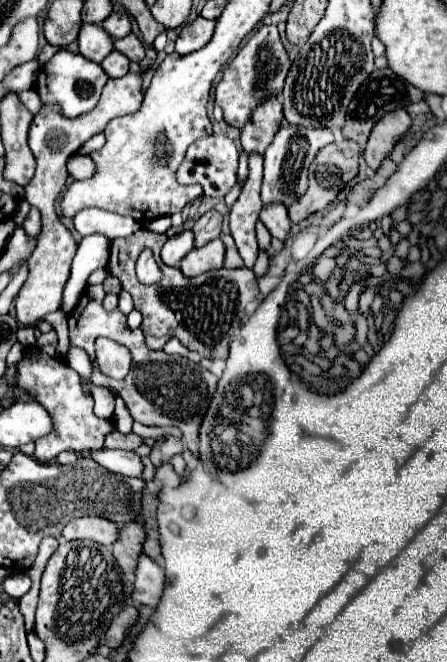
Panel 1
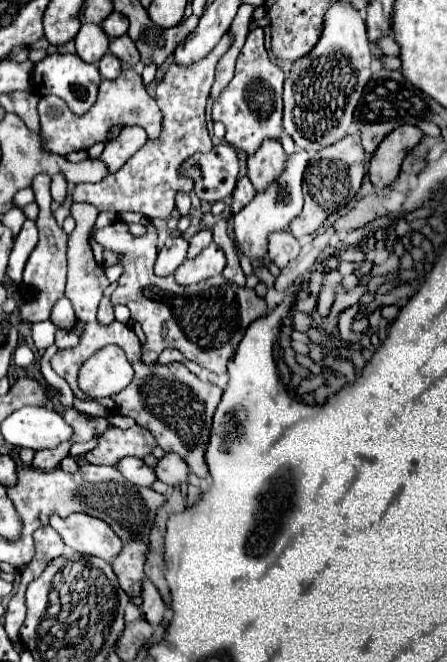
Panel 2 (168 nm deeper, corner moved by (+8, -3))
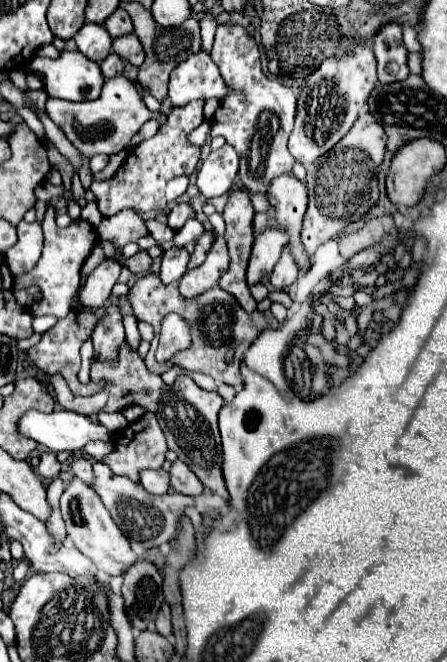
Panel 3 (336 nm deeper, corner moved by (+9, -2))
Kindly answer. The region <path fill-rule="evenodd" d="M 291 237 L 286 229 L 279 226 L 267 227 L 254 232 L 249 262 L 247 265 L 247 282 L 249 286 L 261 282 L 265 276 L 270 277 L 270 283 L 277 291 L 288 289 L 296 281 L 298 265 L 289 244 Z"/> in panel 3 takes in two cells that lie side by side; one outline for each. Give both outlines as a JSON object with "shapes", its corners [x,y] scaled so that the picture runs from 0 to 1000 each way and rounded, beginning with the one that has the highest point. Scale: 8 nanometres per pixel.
{"shapes":[[[[606,341],[568,350],[568,363],[553,400],[557,432],[584,426],[593,417],[602,417],[602,412],[617,402],[631,375],[647,369],[647,363],[651,363],[647,352],[624,341]]],[[[640,369],[631,375],[617,402],[602,412],[604,427],[609,427],[606,431],[620,440],[644,437],[662,424],[669,408],[662,390],[651,379],[651,370]]]]}

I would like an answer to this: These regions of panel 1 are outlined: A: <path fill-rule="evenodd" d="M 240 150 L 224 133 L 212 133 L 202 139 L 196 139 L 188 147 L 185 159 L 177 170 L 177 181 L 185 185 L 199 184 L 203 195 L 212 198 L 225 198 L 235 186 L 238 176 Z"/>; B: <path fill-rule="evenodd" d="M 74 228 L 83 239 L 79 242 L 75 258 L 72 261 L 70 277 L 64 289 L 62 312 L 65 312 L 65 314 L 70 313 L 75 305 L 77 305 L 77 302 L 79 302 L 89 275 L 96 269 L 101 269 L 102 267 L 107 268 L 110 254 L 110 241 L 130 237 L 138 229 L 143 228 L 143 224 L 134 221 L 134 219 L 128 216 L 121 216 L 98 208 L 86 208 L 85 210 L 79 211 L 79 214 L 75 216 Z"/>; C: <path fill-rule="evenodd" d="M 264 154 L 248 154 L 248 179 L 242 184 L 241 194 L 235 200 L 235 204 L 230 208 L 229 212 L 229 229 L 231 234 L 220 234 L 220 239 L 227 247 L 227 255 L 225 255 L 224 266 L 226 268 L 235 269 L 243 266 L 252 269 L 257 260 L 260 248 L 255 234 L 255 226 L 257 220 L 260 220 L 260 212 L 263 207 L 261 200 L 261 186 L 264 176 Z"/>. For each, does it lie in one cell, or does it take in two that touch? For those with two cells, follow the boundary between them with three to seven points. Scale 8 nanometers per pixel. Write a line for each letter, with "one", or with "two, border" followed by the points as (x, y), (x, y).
A: one
B: two, border (82, 237), (87, 234), (98, 233), (102, 234), (109, 241)
C: two, border (230, 234), (237, 250), (244, 265)

